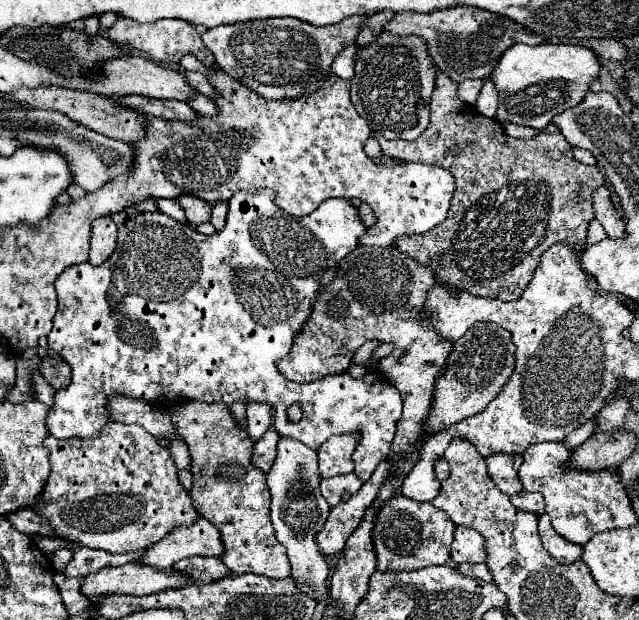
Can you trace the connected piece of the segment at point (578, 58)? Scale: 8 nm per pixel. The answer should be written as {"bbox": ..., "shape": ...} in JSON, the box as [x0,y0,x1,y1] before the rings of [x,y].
{"bbox":[491,42,601,130],"shape":[[[549,42],[539,46],[515,44],[501,56],[495,72],[491,74],[491,80],[499,90],[497,120],[509,120],[513,124],[525,124],[543,130],[553,116],[583,102],[591,90],[591,84],[599,80],[599,72],[601,60],[587,46]]]}

